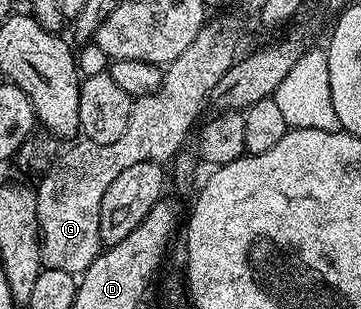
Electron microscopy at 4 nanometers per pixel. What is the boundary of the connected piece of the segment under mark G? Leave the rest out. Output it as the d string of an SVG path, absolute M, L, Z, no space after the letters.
M217 16L206 19L199 30L195 42L179 54L164 69L160 88L145 96L136 97L131 110L131 122L127 122L127 130L115 142L110 144L93 144L82 139L81 144L73 144L58 155L52 168L40 177L41 185L36 185L37 217L41 227L41 263L44 267L65 270L74 274L85 272L95 262L95 258L103 251L99 234L99 210L103 202L103 194L107 194L107 186L127 170L127 166L135 166L135 162L172 161L177 153L186 147L185 139L189 131L202 119L201 111L209 104L211 90L215 90L215 82L227 74L227 70L238 59L237 43L241 40L241 20L237 16Z

